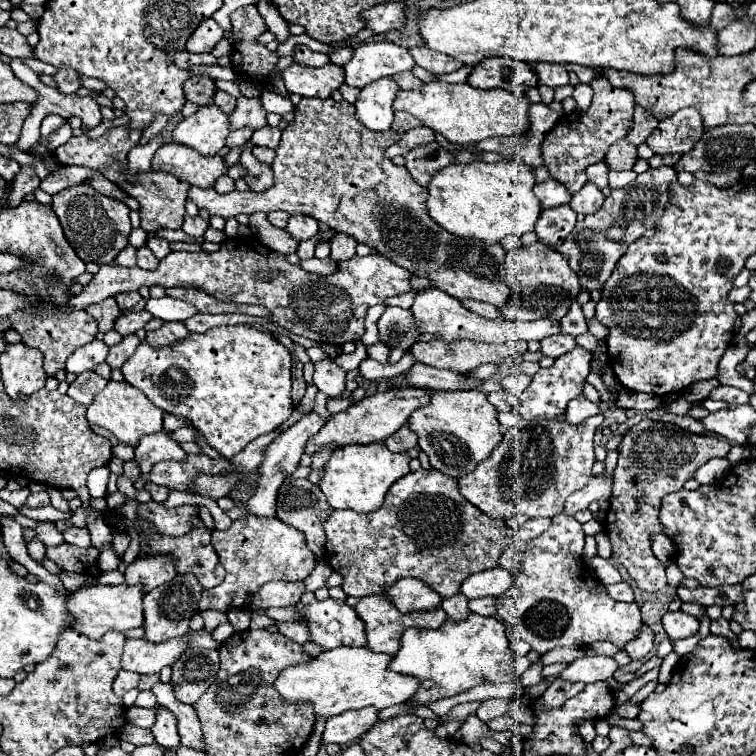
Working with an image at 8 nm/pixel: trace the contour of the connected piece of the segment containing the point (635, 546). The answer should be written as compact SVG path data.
M640 420L632 426L618 446L618 466L614 470L612 496L608 500L604 534L612 544L612 562L622 564L636 580L640 590L656 592L666 586L666 572L652 552L652 536L664 532L660 524L660 506L666 494L678 492L682 484L694 478L694 472L710 458L724 458L730 452L730 442L716 436L690 434L674 424Z

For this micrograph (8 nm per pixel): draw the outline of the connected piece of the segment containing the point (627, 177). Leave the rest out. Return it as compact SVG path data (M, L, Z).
M610 170L610 188L624 188L624 186L630 186L634 180L636 180L634 170L630 170L630 172L614 172L614 170Z

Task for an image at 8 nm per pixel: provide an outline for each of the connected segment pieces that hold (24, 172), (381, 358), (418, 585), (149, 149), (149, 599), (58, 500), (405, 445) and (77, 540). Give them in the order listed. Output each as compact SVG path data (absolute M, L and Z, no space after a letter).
M24 166L20 168L20 172L16 174L14 182L12 182L12 190L6 198L6 204L2 206L2 210L8 210L8 208L16 208L24 202L24 198L28 194L34 194L34 190L40 186L40 178L34 170L34 166Z
M378 342L378 344L374 344L374 346L368 346L368 356L374 358L374 360L378 360L380 364L386 364L386 362L388 362L388 354L390 354L390 350L388 350L388 346L382 344L382 342Z
M404 578L394 582L392 590L384 592L398 610L402 612L418 612L418 610L436 610L442 606L442 596L434 594L434 590L418 578Z
M156 136L154 140L150 140L148 144L144 146L134 146L128 154L128 166L126 166L126 172L128 176L130 174L142 174L142 172L148 172L150 170L150 160L152 160L152 154L156 152L156 148L160 148L164 144L164 138L162 136Z
M178 574L172 582L154 588L144 596L144 640L154 644L166 642L172 636L184 636L188 632L190 618L198 612L198 600L202 594L202 586L196 582L192 574Z
M46 488L46 492L50 494L50 504L54 506L54 508L58 508L58 510L62 510L62 512L68 512L70 508L68 508L68 502L64 500L64 496L60 494L60 490L58 488Z
M404 424L398 432L394 432L392 436L388 436L384 440L384 444L386 444L386 448L390 452L406 452L406 450L410 450L410 448L416 446L416 434L412 434L412 430Z
M68 528L64 532L64 540L68 544L80 546L80 548L88 548L90 546L90 534L88 534L86 528Z

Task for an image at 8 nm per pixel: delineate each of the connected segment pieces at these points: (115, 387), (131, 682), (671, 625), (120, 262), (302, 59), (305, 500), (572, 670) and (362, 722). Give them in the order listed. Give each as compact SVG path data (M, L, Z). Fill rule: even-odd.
M110 380L106 384L106 388L100 394L96 394L94 402L86 410L86 418L90 424L106 428L120 442L124 442L132 448L138 446L140 436L162 430L162 416L164 416L164 412L158 406L152 406L152 402L140 390L136 390L128 382L114 382L114 380Z
M120 670L118 672L118 676L116 676L116 680L114 680L114 694L116 696L122 696L124 692L128 692L130 688L136 688L138 686L138 680L140 680L140 676L136 674L136 672L126 672L126 670Z
M682 610L676 612L666 612L662 618L662 626L666 630L666 634L672 640L680 640L680 638L688 638L692 634L698 632L698 620L684 614Z
M126 246L114 260L116 266L136 266L136 248Z
M296 46L296 56L294 56L294 62L298 64L304 64L304 66L324 66L330 62L328 54L320 54L320 52L312 52L310 48L306 46Z
M306 478L292 480L282 484L278 490L278 520L296 530L304 532L308 548L320 556L324 552L324 530L322 522L332 514L332 506L328 504L322 490Z
M582 656L570 662L558 676L556 680L564 682L600 682L606 680L614 674L618 668L616 660L610 656Z
M360 708L360 710L342 712L342 714L326 720L322 742L324 744L334 742L334 744L344 746L350 740L366 734L376 722L378 722L378 710L376 708Z

